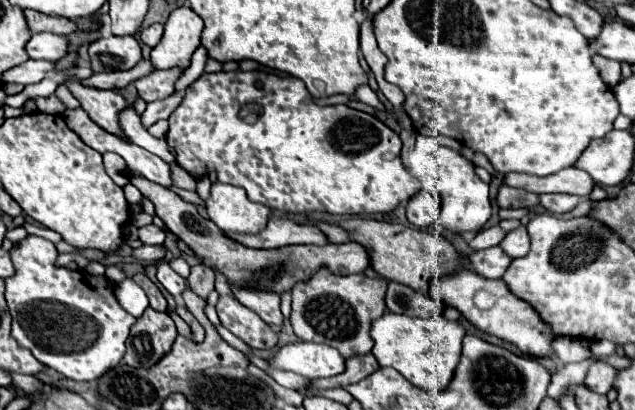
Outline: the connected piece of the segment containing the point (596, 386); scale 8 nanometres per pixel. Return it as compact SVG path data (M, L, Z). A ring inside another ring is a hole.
M595 362L595 364L589 368L587 378L583 380L583 384L585 384L589 390L597 392L597 394L607 394L607 392L611 390L611 384L613 384L613 380L615 380L615 374L617 374L617 370L615 370L613 366L609 366L609 364L605 364L605 362Z

